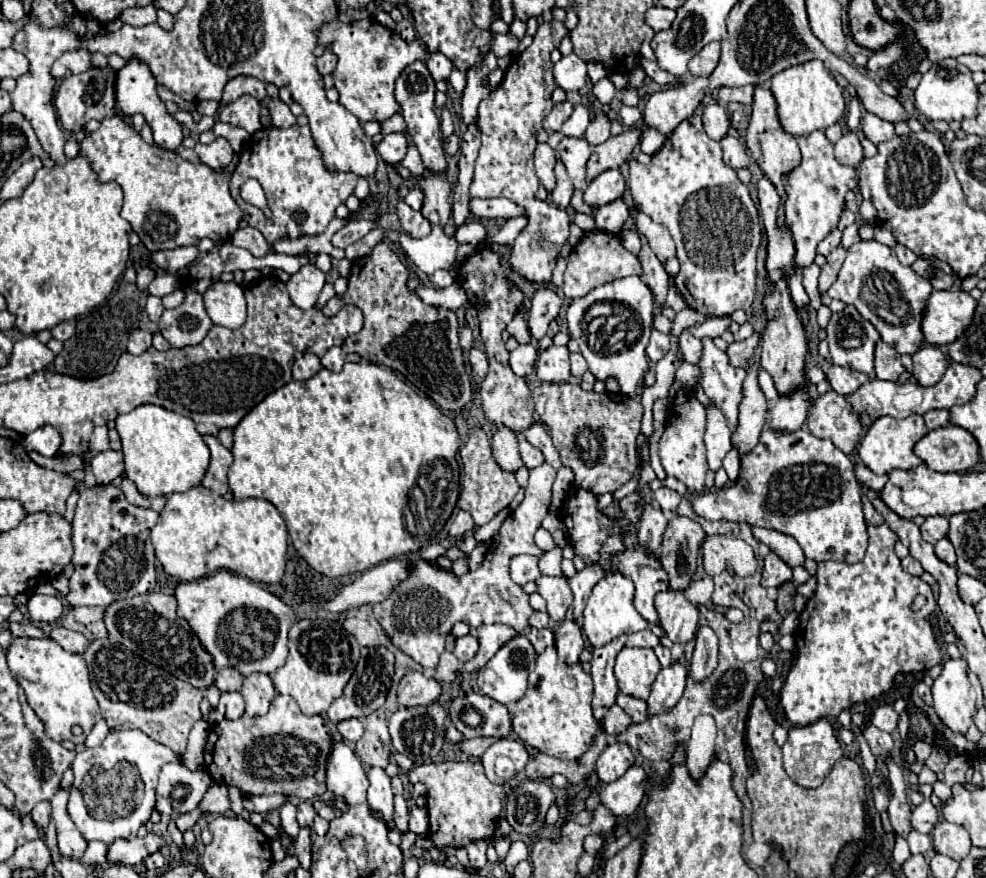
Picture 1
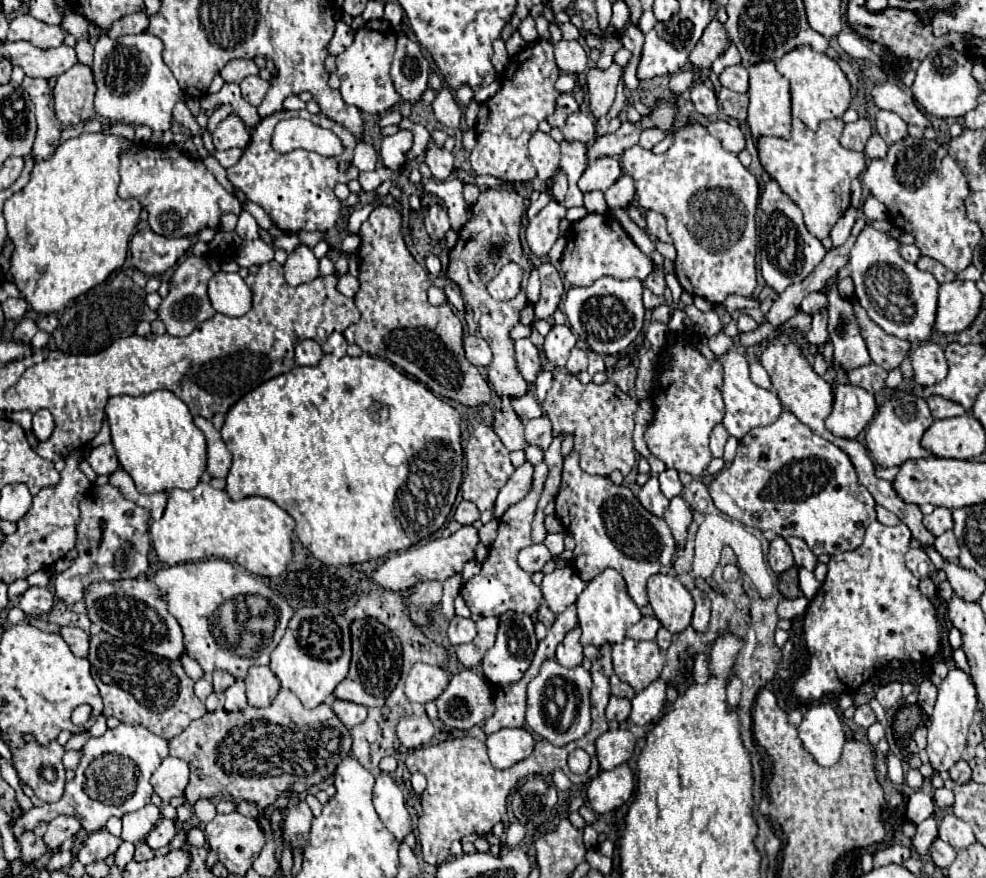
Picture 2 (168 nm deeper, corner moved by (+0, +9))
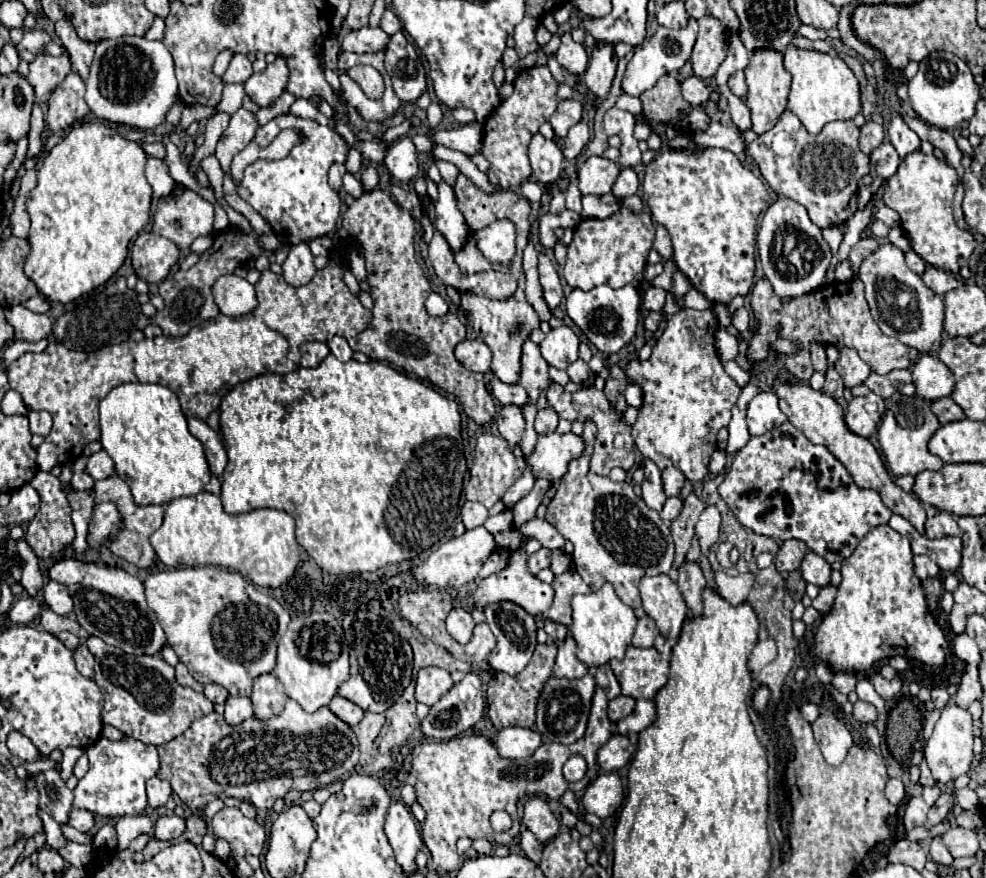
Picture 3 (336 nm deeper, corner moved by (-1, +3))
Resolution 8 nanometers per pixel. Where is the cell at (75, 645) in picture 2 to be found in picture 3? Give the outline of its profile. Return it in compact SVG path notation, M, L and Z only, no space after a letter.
M84 643L74 651L74 659L76 659L78 671L80 671L84 677L94 679L94 657L92 657L92 653L88 651L88 647L86 647Z

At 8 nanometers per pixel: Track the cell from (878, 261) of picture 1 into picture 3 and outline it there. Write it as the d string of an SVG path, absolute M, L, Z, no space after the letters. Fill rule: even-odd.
M892 243L880 245L872 257L868 257L858 271L858 277L866 285L866 299L872 311L874 321L878 327L902 343L918 349L920 353L936 353L942 343L942 329L944 329L944 301L940 295L932 293L924 281L908 269L904 261L904 251L894 247ZM882 293L892 293L894 303L886 303Z

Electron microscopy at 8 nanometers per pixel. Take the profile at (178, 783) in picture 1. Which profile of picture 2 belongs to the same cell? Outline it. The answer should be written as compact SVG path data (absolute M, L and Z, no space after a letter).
M165 757L159 769L151 775L151 785L155 793L163 799L163 803L169 803L173 797L183 797L187 783L189 783L189 767L183 759L177 757Z

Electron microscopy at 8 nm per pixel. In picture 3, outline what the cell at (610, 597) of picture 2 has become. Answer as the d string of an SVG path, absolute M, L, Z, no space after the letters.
M606 583L602 589L572 597L572 637L576 641L576 657L584 661L588 667L600 667L610 659L622 659L632 635L636 631L636 615L632 607L624 605L614 587Z

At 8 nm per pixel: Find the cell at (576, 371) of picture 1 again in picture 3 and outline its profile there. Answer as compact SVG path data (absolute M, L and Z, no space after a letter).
M578 359L578 361L574 361L574 363L566 369L566 373L568 373L570 381L574 381L574 383L582 383L582 381L588 379L588 375L590 375L590 367L588 367L582 359Z

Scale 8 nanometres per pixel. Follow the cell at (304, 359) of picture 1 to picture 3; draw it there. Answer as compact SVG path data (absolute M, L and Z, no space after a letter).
M320 341L304 343L300 347L300 351L302 351L302 361L300 361L302 367L316 367L330 353L328 345L326 343L320 343Z

